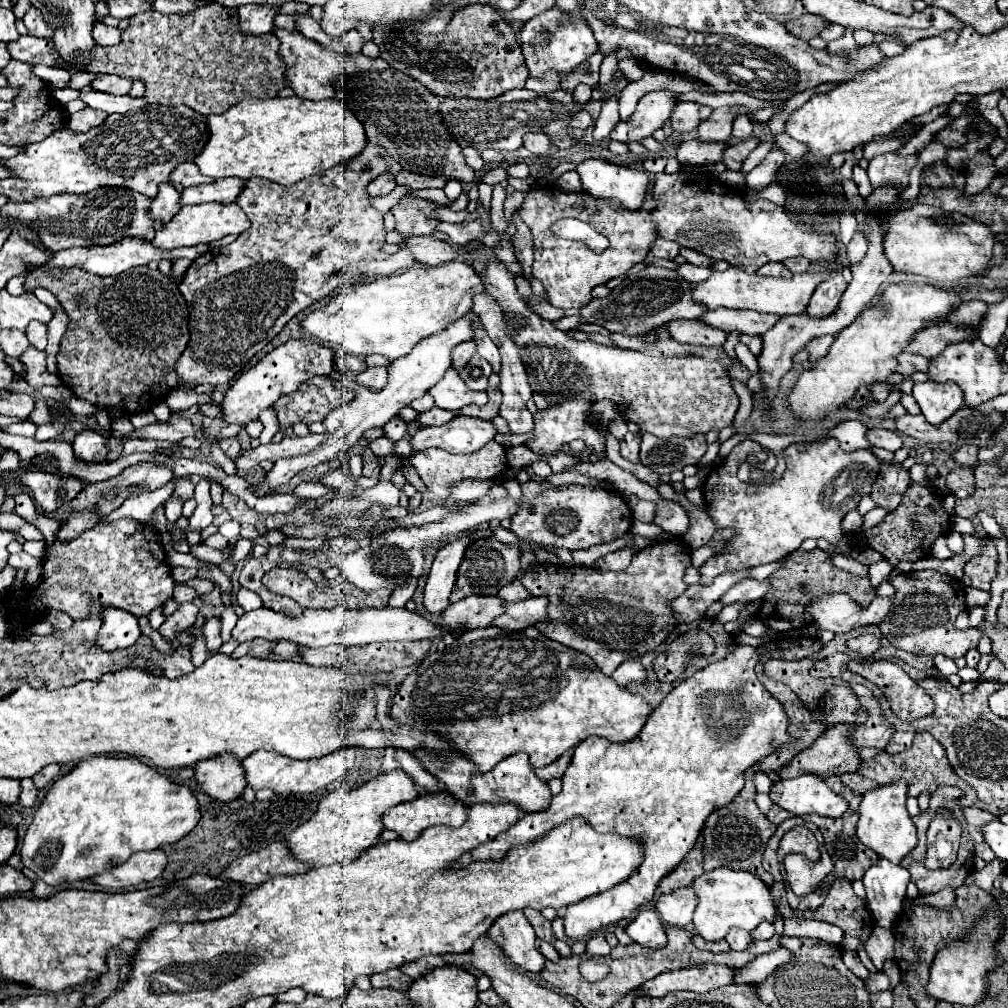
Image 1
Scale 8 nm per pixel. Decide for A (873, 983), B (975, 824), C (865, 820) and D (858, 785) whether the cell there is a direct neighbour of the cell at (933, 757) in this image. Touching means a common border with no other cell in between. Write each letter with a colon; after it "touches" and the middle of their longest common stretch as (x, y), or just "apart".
A: apart
B: touches (976, 805)
C: touches (897, 782)
D: touches (867, 778)

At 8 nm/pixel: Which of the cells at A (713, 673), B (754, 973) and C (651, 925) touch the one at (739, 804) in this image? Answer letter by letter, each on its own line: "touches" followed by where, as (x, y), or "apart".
A: touches (713, 813)
B: apart
C: apart

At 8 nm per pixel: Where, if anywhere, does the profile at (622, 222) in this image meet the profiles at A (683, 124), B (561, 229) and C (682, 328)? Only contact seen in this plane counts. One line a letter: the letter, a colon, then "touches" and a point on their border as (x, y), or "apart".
A: apart
B: touches (551, 233)
C: apart

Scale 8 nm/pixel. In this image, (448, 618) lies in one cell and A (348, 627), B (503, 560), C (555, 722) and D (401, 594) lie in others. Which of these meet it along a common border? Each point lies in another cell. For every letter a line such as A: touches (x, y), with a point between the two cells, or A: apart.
A: touches (440, 624)
B: touches (473, 595)
C: touches (476, 627)
D: apart

